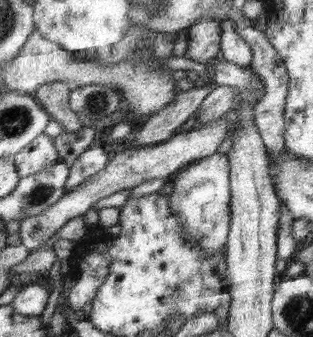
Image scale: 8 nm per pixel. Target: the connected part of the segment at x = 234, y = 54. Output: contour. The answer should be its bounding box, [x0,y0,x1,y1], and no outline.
[220,19,252,66]

